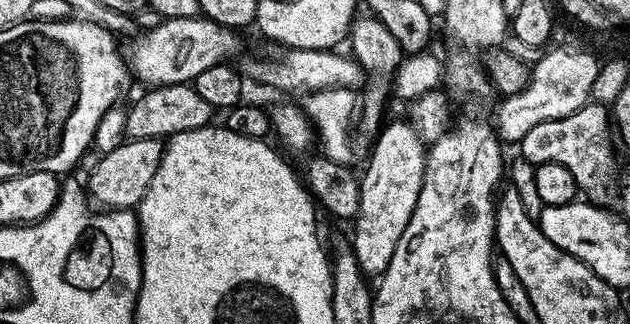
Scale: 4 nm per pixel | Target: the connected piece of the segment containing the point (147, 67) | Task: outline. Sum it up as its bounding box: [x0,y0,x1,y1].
[126,16,239,88]

